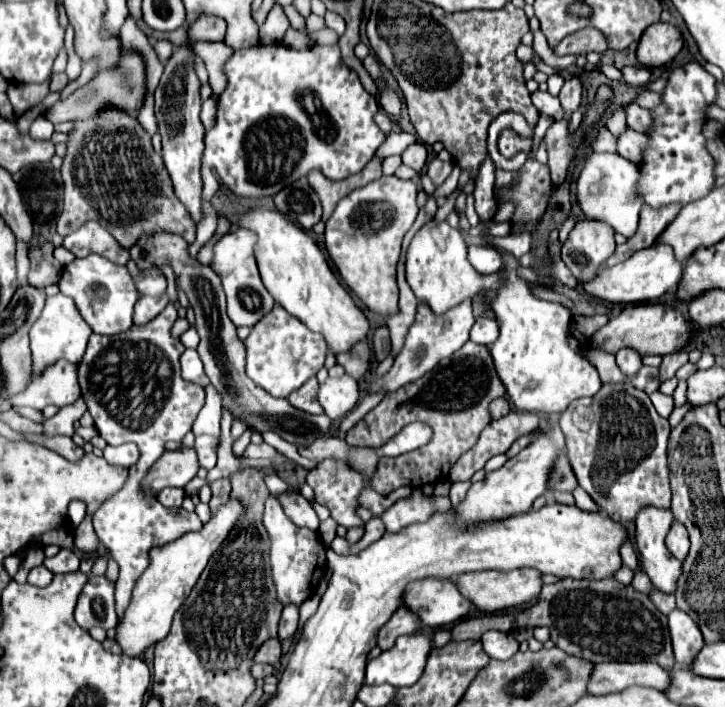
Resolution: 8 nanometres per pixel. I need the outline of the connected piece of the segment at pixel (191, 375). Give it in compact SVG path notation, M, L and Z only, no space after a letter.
M186 349L180 357L180 365L182 365L182 375L186 377L186 381L198 383L200 387L208 387L210 381L204 373L204 367L202 367L202 361L200 361L196 349Z

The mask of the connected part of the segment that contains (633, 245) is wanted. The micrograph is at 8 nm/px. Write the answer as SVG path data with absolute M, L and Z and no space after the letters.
M644 205L640 211L638 231L626 243L618 245L614 255L604 265L610 267L620 261L626 261L638 249L644 249L644 247L650 247L652 243L656 243L656 239L660 237L660 233L664 233L668 223L672 223L676 219L678 211L680 211L680 205L666 205L662 209L652 209L652 207Z

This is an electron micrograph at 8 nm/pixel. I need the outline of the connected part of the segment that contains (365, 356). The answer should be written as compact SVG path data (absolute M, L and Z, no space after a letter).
M360 341L352 349L348 349L348 353L338 353L336 361L346 369L348 375L352 375L354 379L360 379L368 369L370 345L366 341Z

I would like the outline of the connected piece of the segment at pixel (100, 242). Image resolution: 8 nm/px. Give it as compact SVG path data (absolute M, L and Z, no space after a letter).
M88 221L78 231L66 235L62 245L76 257L88 257L92 253L98 253L116 265L126 265L130 259L128 251L96 221Z

